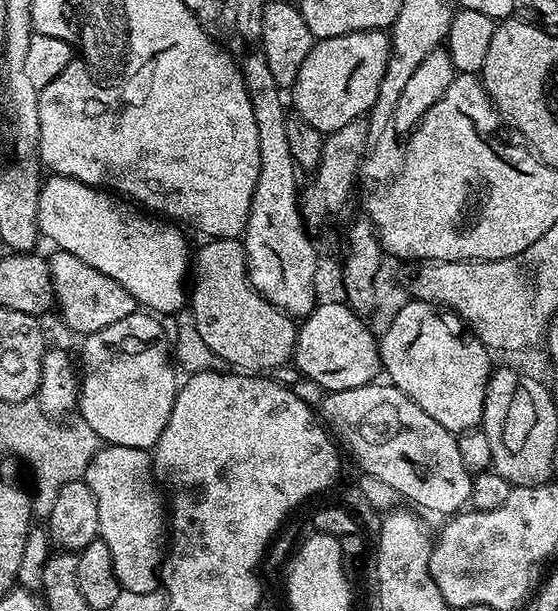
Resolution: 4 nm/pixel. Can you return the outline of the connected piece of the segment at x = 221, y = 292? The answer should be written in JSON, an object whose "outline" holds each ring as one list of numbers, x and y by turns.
{"outline":[[215,238,204,243,206,246,201,251,196,251,195,261,191,266,191,309,194,314,195,328,199,330,204,343,208,348,215,352,216,356,225,361,226,367,232,368,237,372,273,372,269,370,277,370,280,366,290,365,293,349,297,343,297,327,298,323,294,321,288,314,284,314,279,308,272,306,263,295,253,287,249,282,249,269,245,263,245,247,240,241,231,238]]}

